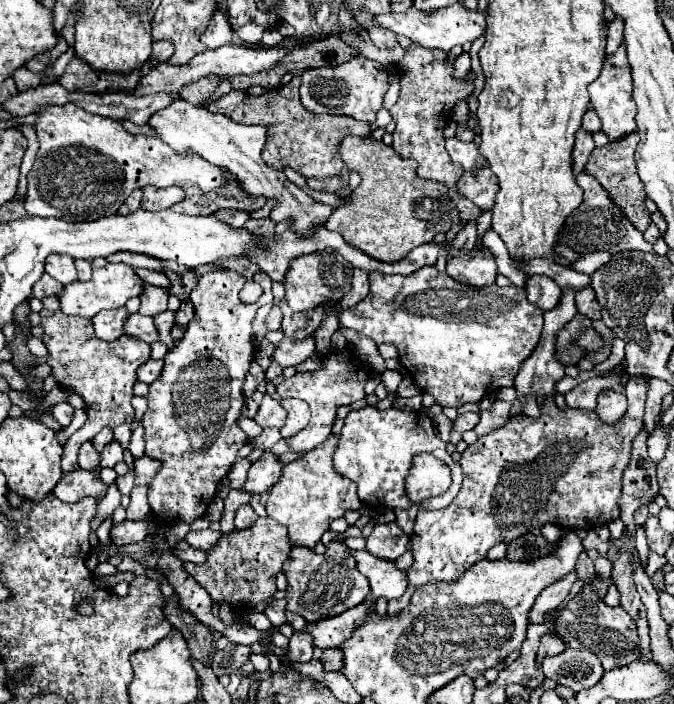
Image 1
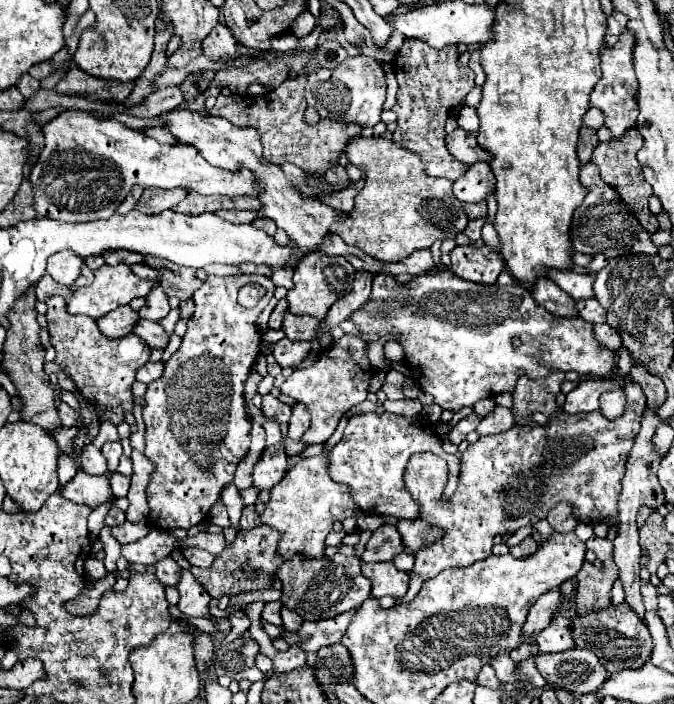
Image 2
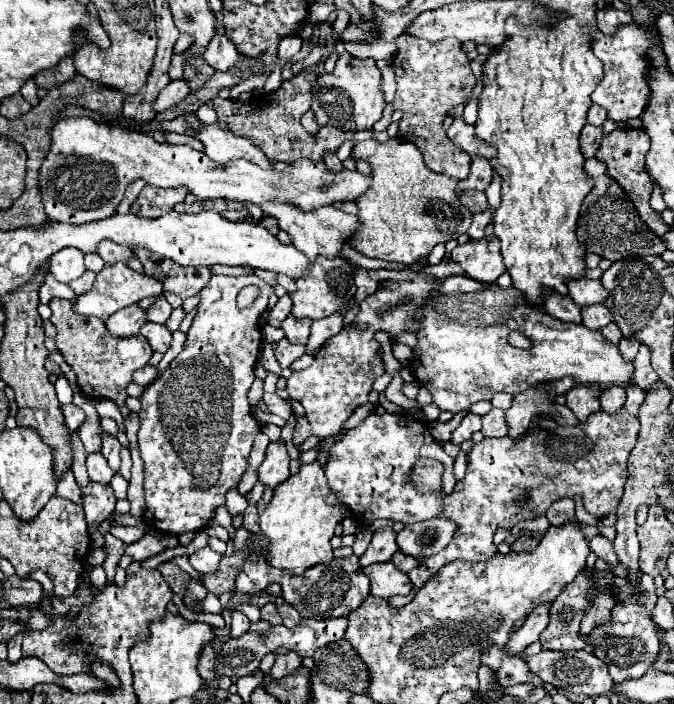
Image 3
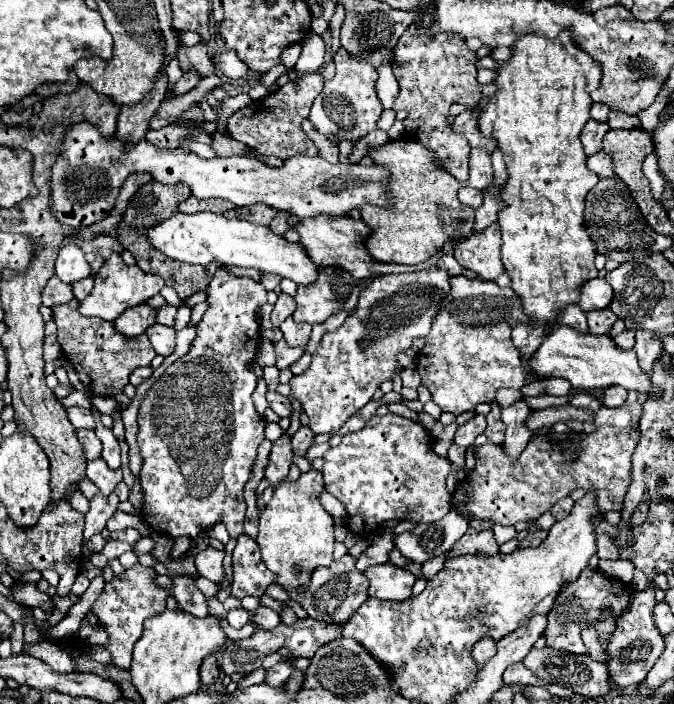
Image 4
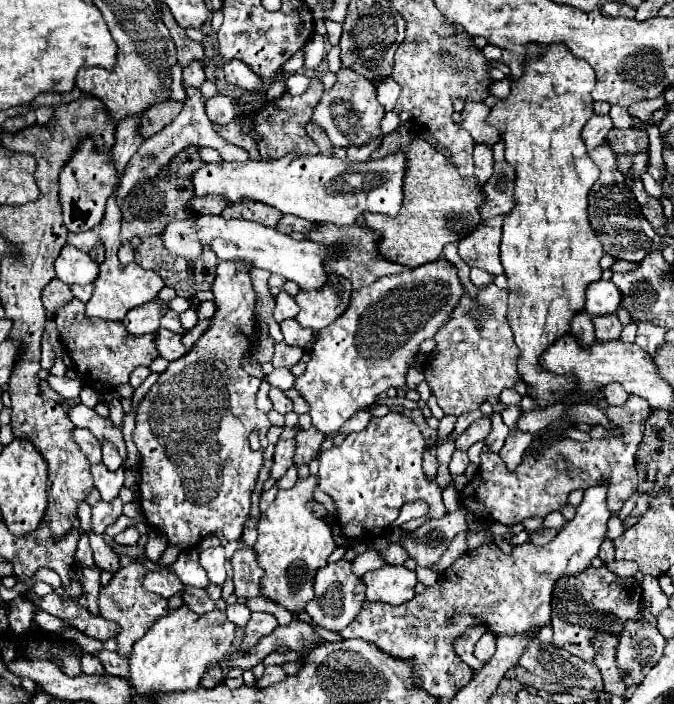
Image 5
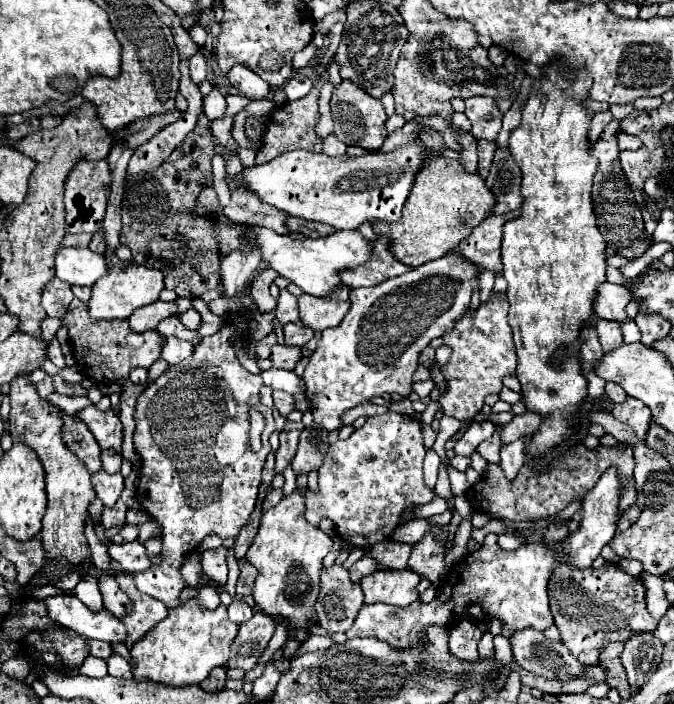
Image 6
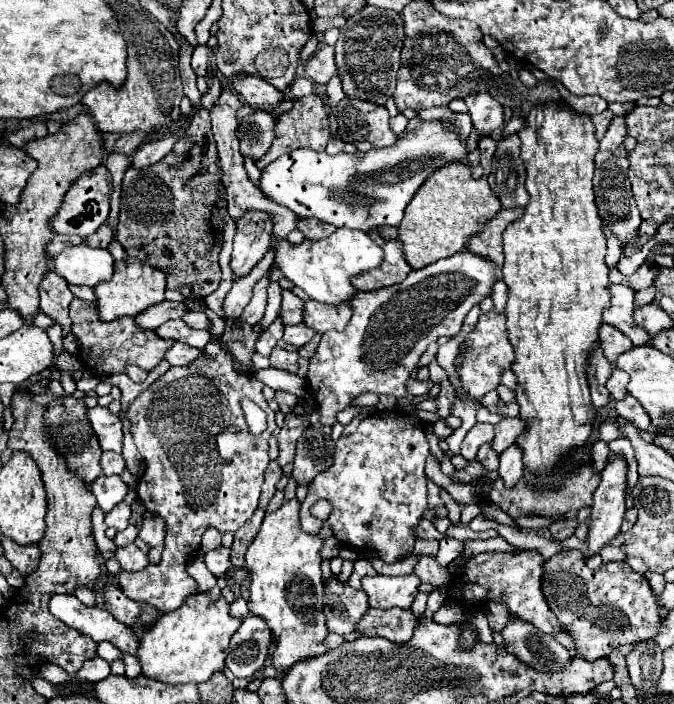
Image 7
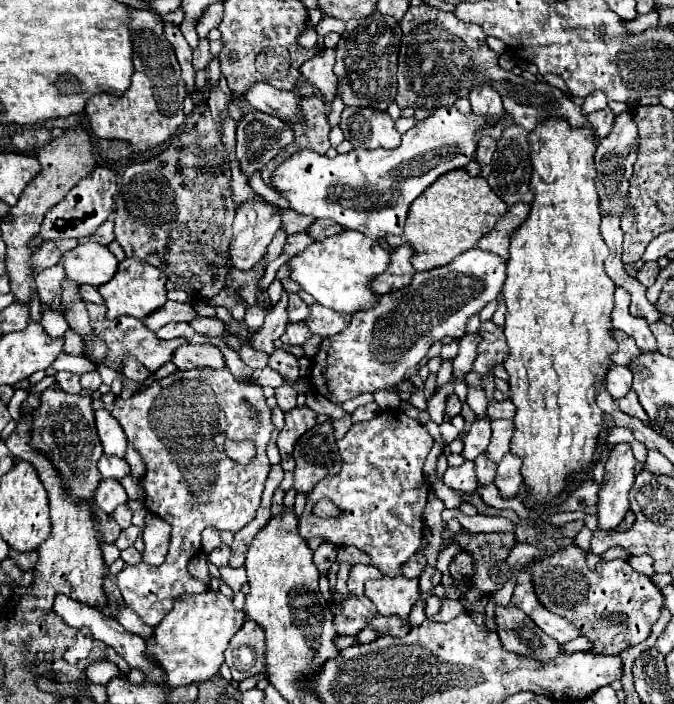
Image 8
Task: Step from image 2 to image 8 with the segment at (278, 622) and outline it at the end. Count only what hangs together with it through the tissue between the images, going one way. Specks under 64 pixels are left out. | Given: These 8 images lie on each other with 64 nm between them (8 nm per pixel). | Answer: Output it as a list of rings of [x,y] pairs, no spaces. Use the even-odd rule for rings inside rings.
[[[246,620],[230,640],[226,664],[232,670],[232,678],[238,682],[264,670],[264,628],[254,620]]]

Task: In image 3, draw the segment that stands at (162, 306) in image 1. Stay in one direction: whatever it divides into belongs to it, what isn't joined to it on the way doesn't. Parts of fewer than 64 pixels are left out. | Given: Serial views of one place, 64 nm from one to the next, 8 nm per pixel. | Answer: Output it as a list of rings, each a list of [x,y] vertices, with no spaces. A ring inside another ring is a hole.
[[[158,294],[158,296],[154,296],[154,298],[156,298],[156,302],[146,310],[146,316],[148,316],[148,320],[150,320],[150,322],[164,324],[164,322],[168,320],[170,312],[172,312],[172,306],[166,302],[164,294]]]

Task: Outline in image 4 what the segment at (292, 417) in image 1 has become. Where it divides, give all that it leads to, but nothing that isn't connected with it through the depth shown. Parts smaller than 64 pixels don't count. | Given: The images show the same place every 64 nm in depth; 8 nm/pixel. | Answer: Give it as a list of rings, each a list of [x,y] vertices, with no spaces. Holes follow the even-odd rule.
[[[300,426],[298,432],[292,436],[292,448],[294,448],[294,452],[298,452],[298,454],[304,456],[304,452],[308,450],[308,446],[312,444],[312,438],[314,438],[314,432],[308,426]]]

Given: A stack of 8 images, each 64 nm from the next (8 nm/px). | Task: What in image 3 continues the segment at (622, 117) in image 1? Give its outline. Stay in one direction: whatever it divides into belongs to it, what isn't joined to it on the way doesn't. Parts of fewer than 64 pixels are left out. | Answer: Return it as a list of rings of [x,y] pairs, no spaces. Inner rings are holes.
[[[632,24],[620,26],[614,36],[596,34],[594,38],[594,54],[604,62],[604,80],[592,92],[592,102],[608,110],[608,118],[614,122],[628,122],[638,118],[648,104],[648,86],[644,84],[644,60],[640,60],[640,52],[648,48],[648,32],[644,28],[632,28]]]

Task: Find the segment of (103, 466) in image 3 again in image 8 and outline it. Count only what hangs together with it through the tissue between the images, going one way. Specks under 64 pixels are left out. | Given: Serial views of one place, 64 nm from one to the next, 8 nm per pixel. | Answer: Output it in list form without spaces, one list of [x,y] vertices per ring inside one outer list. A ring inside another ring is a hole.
[[[104,478],[100,480],[96,492],[94,492],[94,502],[100,510],[104,510],[106,514],[110,514],[116,506],[126,504],[128,494],[124,490],[124,486],[116,480],[116,478]]]

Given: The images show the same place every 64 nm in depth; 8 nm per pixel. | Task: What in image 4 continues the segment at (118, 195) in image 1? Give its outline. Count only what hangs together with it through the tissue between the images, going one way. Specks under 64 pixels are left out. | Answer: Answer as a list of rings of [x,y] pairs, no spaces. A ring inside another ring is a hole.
[[[78,122],[64,132],[62,152],[50,170],[50,208],[60,224],[70,228],[84,228],[102,220],[114,210],[116,198],[124,180],[134,172],[148,172],[160,184],[188,184],[196,198],[222,198],[234,206],[266,204],[276,210],[288,210],[300,218],[326,214],[344,216],[352,208],[370,202],[376,206],[392,204],[384,192],[388,170],[360,164],[330,164],[320,156],[294,156],[282,168],[270,168],[254,158],[200,158],[188,148],[158,148],[146,138],[138,144],[122,142],[118,136],[104,138],[90,122]]]

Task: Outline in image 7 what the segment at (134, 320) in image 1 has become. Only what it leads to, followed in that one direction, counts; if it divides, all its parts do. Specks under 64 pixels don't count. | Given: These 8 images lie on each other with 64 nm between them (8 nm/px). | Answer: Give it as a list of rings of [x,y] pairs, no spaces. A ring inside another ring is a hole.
[[[182,342],[172,344],[172,348],[166,352],[166,360],[172,366],[188,366],[192,360],[196,360],[196,356],[200,356],[200,350]]]

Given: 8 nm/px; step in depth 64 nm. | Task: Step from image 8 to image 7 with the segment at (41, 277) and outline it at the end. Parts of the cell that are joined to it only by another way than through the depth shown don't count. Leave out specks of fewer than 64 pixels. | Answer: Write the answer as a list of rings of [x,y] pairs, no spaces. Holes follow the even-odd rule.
[[[48,272],[44,278],[44,284],[40,284],[40,308],[46,316],[50,316],[54,322],[62,326],[62,338],[70,334],[72,320],[68,316],[68,306],[74,300],[74,294],[68,288],[68,282],[64,282],[62,276],[56,276],[54,272]]]

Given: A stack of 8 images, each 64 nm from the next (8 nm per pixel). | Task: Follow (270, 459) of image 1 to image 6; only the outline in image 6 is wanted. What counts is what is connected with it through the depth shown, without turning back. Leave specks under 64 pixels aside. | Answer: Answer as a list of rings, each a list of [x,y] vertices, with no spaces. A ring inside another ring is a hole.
[[[288,422],[282,430],[280,430],[280,448],[276,452],[276,474],[282,474],[282,470],[286,466],[292,464],[292,458],[296,454],[296,446],[298,446],[298,436],[304,430],[302,422]]]

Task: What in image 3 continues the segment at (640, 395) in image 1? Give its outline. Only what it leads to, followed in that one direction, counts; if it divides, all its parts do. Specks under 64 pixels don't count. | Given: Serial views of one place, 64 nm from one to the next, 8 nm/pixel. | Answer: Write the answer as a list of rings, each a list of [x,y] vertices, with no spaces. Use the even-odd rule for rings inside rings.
[[[632,384],[626,386],[626,394],[628,394],[628,400],[626,400],[624,408],[622,408],[620,412],[616,412],[616,416],[606,416],[606,412],[600,410],[600,412],[590,414],[584,422],[578,422],[576,426],[556,426],[556,428],[552,428],[552,430],[542,430],[542,428],[536,428],[536,426],[534,426],[534,428],[530,428],[526,434],[522,434],[518,440],[514,440],[514,438],[510,438],[510,436],[504,436],[504,438],[484,438],[482,442],[474,444],[472,450],[468,452],[466,476],[464,476],[464,480],[460,480],[460,482],[456,484],[454,492],[448,496],[448,498],[452,498],[450,506],[454,508],[456,514],[448,514],[448,516],[452,516],[452,518],[446,518],[446,520],[452,520],[452,522],[458,526],[458,530],[456,530],[454,538],[450,540],[450,544],[448,544],[442,552],[432,554],[432,556],[428,556],[428,558],[420,558],[420,560],[418,560],[420,566],[426,566],[426,568],[430,570],[430,574],[434,576],[444,564],[450,564],[450,562],[454,562],[454,560],[468,560],[468,562],[482,562],[482,560],[488,560],[490,556],[496,554],[496,546],[494,546],[492,538],[494,538],[494,532],[496,532],[498,528],[514,528],[514,526],[520,524],[520,522],[540,518],[540,516],[546,514],[546,510],[552,506],[552,502],[556,502],[556,500],[560,500],[560,498],[574,498],[574,496],[580,494],[582,500],[584,500],[586,512],[592,514],[594,518],[604,518],[604,516],[608,516],[608,514],[614,514],[614,512],[616,512],[616,506],[618,506],[618,502],[620,502],[622,490],[624,490],[624,480],[626,480],[626,476],[628,476],[628,474],[626,474],[626,460],[628,460],[628,454],[632,452],[632,448],[634,448],[634,444],[636,444],[636,436],[638,436],[638,428],[640,428],[638,410],[640,410],[640,406],[642,406],[642,402],[644,402],[644,398],[646,398],[646,392],[644,392],[642,388],[638,388],[638,386],[632,386]],[[470,512],[472,512],[472,516],[474,516],[474,518],[472,518],[474,522],[466,522],[466,518],[464,518],[464,520],[458,520],[458,518],[456,518],[456,516],[470,516]]]

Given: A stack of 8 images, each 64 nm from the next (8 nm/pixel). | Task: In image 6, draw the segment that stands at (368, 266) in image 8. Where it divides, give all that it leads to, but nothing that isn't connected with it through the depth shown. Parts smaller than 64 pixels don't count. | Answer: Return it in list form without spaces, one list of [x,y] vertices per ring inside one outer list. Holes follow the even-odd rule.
[[[214,220],[212,236],[218,242],[220,256],[230,256],[236,250],[244,250],[244,242],[252,248],[258,248],[262,252],[262,260],[268,262],[268,268],[276,270],[280,276],[288,278],[298,288],[302,288],[302,292],[312,296],[330,296],[330,292],[342,284],[338,278],[338,270],[364,264],[372,256],[370,242],[358,230],[342,230],[326,238],[294,240],[288,234],[282,236],[264,226],[246,226],[246,224],[226,226],[220,220]]]

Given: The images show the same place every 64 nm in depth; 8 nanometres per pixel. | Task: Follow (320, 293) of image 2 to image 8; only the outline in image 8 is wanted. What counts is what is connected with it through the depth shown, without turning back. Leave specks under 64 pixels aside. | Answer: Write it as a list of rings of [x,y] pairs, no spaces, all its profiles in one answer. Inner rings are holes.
[[[312,304],[310,316],[306,318],[306,326],[312,330],[312,334],[318,334],[322,338],[344,330],[348,324],[350,324],[348,314],[332,312],[330,308],[324,308],[322,304]]]

